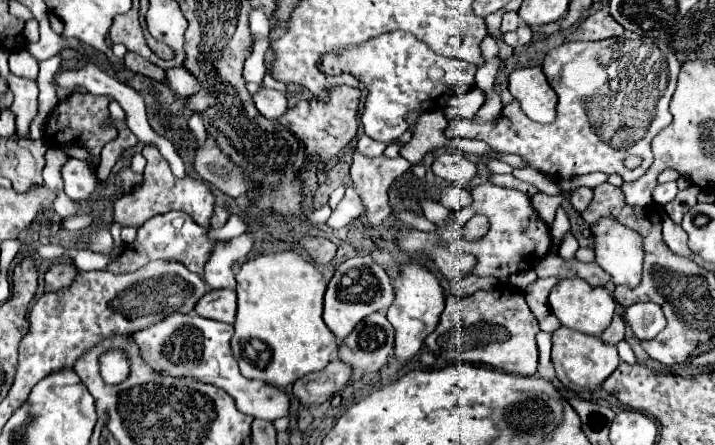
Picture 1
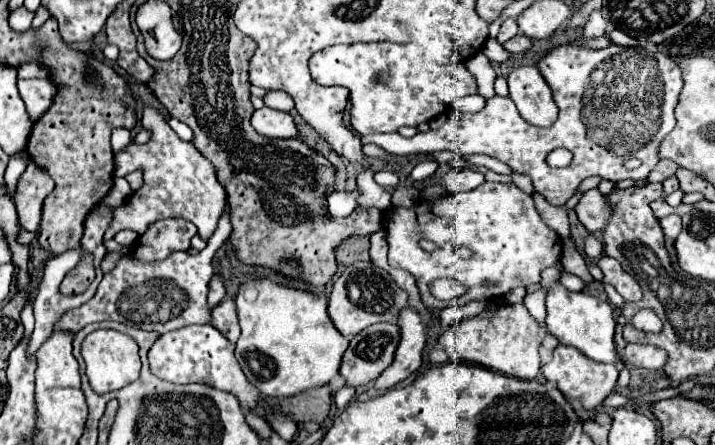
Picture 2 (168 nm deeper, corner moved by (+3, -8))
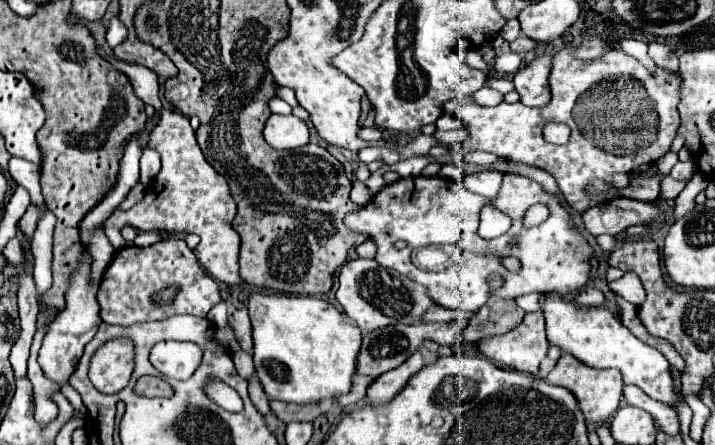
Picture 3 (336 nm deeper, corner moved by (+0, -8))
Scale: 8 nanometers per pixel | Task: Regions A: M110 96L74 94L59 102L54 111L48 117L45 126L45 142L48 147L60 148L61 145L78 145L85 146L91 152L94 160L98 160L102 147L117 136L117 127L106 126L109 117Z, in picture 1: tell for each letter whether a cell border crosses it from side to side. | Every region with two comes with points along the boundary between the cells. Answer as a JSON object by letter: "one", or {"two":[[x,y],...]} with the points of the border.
{"A":"one"}

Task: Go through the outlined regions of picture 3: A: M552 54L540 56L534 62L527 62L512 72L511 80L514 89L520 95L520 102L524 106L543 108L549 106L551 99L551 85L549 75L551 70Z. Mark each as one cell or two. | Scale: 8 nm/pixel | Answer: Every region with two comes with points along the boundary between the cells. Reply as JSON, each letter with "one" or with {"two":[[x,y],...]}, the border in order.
{"A":"one"}

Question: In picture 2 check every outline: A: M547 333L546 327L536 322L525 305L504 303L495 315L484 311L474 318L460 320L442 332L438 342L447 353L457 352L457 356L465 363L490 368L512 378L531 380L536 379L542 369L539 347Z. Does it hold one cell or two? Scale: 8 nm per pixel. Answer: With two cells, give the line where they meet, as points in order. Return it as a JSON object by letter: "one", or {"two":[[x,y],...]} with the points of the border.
{"A":"one"}

